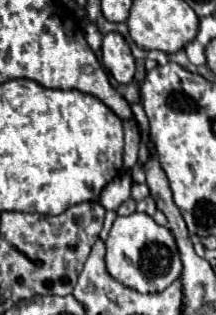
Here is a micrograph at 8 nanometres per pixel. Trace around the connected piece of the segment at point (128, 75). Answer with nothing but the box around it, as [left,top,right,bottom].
[101,33,135,85]

